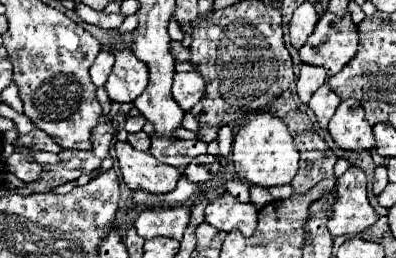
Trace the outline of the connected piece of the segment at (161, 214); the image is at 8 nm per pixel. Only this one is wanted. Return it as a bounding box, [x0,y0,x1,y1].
[135,206,191,240]

